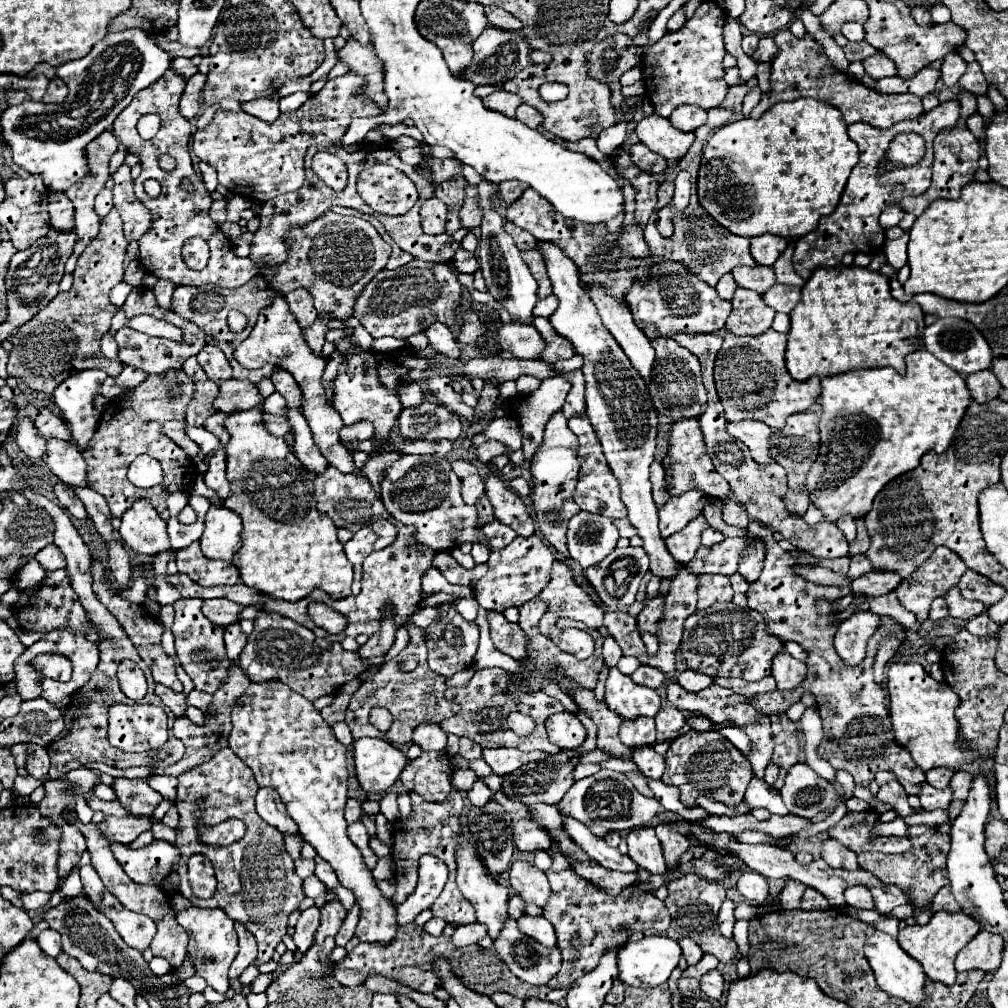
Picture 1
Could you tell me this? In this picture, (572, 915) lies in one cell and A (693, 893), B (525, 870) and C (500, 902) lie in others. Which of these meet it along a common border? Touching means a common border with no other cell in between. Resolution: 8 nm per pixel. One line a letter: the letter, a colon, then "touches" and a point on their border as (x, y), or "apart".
A: touches (669, 914)
B: touches (549, 886)
C: apart

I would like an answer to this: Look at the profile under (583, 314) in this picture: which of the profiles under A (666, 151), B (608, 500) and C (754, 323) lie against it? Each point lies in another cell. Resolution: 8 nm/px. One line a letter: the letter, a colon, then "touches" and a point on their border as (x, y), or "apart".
A: apart
B: touches (607, 463)
C: apart

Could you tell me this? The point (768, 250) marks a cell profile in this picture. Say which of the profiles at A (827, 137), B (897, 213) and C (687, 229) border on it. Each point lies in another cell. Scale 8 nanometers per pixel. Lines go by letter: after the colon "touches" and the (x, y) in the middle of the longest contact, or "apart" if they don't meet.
A: touches (771, 233)
B: apart
C: touches (750, 253)

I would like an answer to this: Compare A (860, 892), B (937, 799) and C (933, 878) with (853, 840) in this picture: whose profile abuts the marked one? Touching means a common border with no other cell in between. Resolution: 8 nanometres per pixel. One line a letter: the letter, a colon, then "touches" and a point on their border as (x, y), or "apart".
A: apart
B: apart
C: touches (889, 853)

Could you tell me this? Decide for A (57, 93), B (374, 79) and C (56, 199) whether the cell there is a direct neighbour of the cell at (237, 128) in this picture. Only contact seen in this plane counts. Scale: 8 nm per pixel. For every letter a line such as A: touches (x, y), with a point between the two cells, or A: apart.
A: apart
B: touches (360, 88)
C: apart

